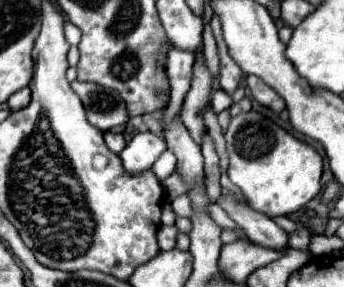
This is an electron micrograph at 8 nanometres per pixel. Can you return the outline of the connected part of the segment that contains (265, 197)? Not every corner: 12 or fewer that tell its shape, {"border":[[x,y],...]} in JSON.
{"border":[[247,111],[225,131],[227,175],[269,217],[321,191],[323,157]]}

